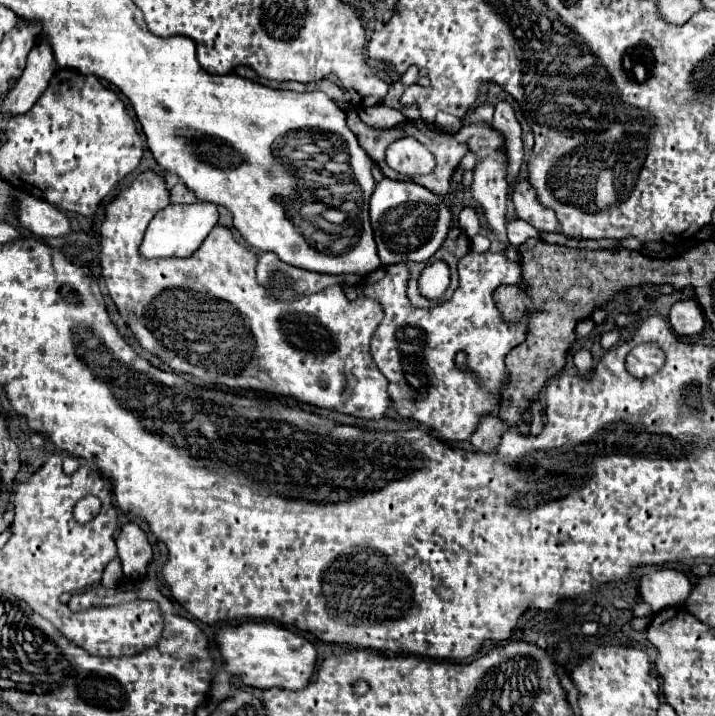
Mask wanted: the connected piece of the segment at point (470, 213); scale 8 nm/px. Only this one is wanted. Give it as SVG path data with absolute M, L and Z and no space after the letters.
M472 207L462 209L457 218L457 225L462 229L469 238L479 233L480 220L476 210Z

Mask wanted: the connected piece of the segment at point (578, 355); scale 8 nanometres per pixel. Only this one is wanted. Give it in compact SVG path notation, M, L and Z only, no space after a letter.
M580 349L580 351L574 353L574 365L580 373L588 373L592 369L592 363L594 363L594 357L592 357L590 351Z

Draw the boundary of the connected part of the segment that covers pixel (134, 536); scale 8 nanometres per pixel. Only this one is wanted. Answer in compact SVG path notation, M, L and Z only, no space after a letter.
M126 523L120 529L116 545L118 545L118 557L122 561L124 575L128 579L146 577L146 569L152 559L152 547L148 543L146 533L136 523Z

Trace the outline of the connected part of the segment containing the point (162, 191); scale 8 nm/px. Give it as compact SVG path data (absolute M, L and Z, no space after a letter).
M146 171L106 207L106 221L100 227L100 265L108 293L146 351L160 357L176 373L194 375L204 383L288 395L316 407L328 407L364 419L384 417L392 403L388 397L388 379L368 353L370 339L384 319L378 301L364 295L348 301L340 285L298 301L276 301L256 283L256 253L238 243L226 227L212 229L200 249L188 259L142 259L138 253L142 235L154 215L169 204L169 188L164 179Z

